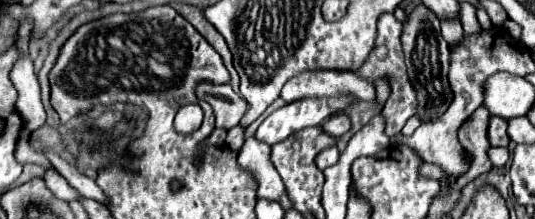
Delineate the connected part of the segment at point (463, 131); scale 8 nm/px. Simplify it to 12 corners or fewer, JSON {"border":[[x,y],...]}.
{"border":[[478,107],[458,131],[458,141],[474,155],[470,171],[448,192],[492,167],[486,157],[490,113]]}

